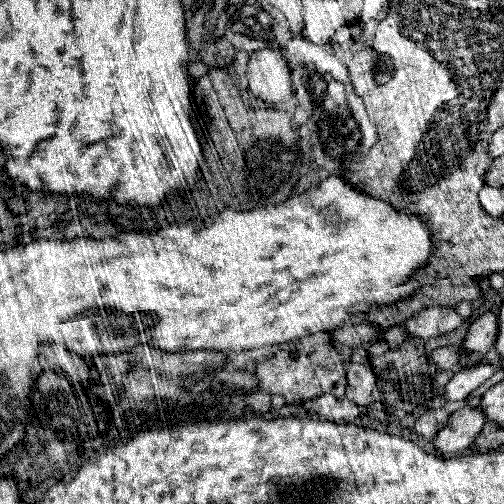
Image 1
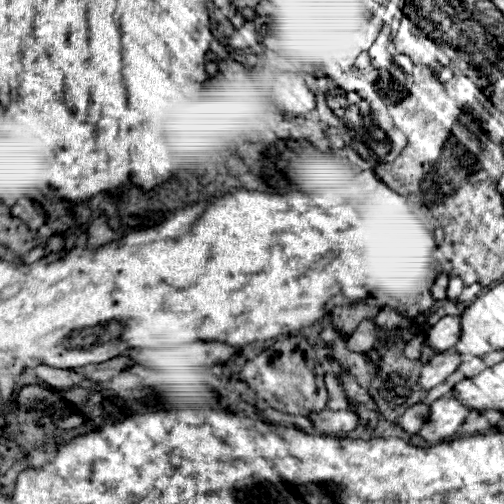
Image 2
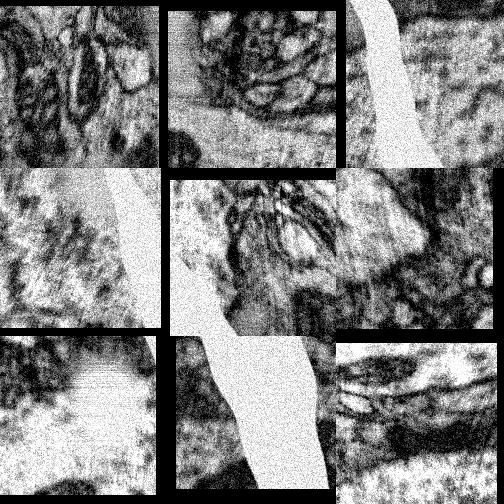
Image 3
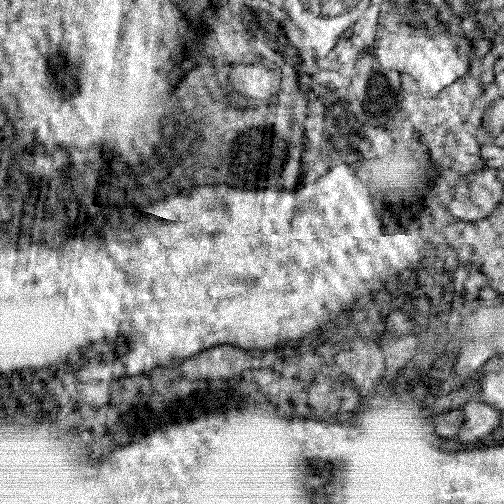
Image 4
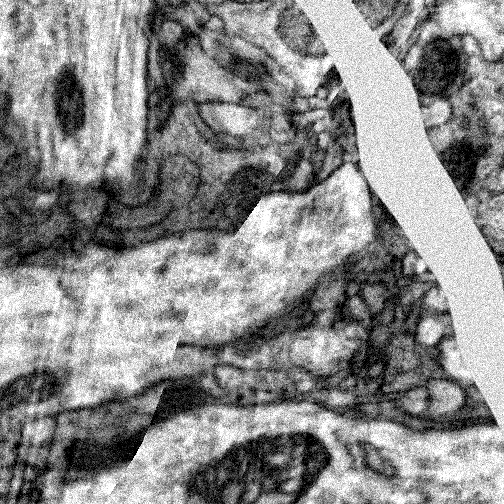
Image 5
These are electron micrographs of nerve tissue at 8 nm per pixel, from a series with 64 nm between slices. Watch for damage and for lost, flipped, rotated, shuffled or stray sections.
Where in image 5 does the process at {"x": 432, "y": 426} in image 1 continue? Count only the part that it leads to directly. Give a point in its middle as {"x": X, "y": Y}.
{"x": 415, "y": 403}

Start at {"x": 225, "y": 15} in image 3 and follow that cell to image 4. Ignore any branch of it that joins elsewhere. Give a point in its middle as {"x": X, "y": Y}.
{"x": 398, "y": 351}

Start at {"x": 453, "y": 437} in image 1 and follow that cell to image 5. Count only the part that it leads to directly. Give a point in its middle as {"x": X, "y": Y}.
{"x": 447, "y": 397}

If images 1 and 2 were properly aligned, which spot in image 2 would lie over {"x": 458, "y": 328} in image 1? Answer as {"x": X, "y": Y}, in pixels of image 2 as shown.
{"x": 414, "y": 331}

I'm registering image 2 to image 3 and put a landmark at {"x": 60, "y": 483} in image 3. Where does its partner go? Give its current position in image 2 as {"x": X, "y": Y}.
{"x": 65, "y": 332}

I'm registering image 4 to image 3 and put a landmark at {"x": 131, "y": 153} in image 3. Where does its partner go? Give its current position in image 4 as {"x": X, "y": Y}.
{"x": 432, "y": 146}

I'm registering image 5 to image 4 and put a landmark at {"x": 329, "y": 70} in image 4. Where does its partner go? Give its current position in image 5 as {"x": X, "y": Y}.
{"x": 319, "y": 107}

